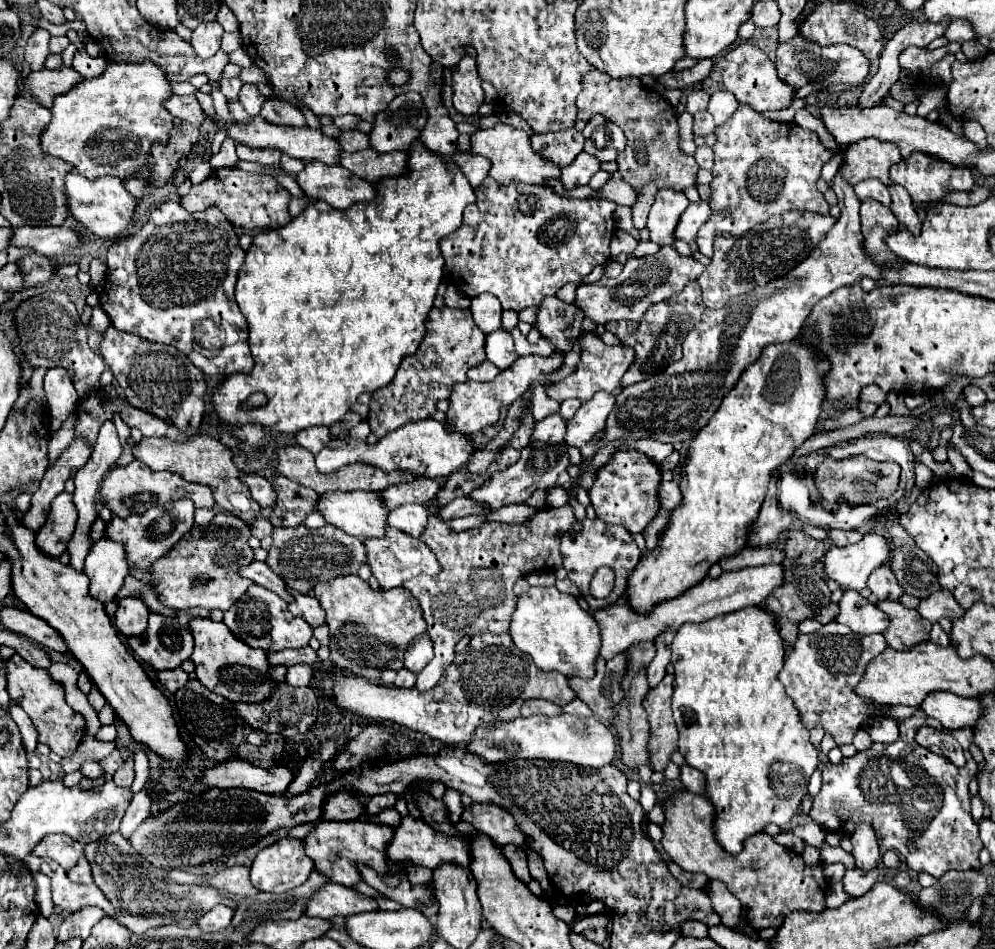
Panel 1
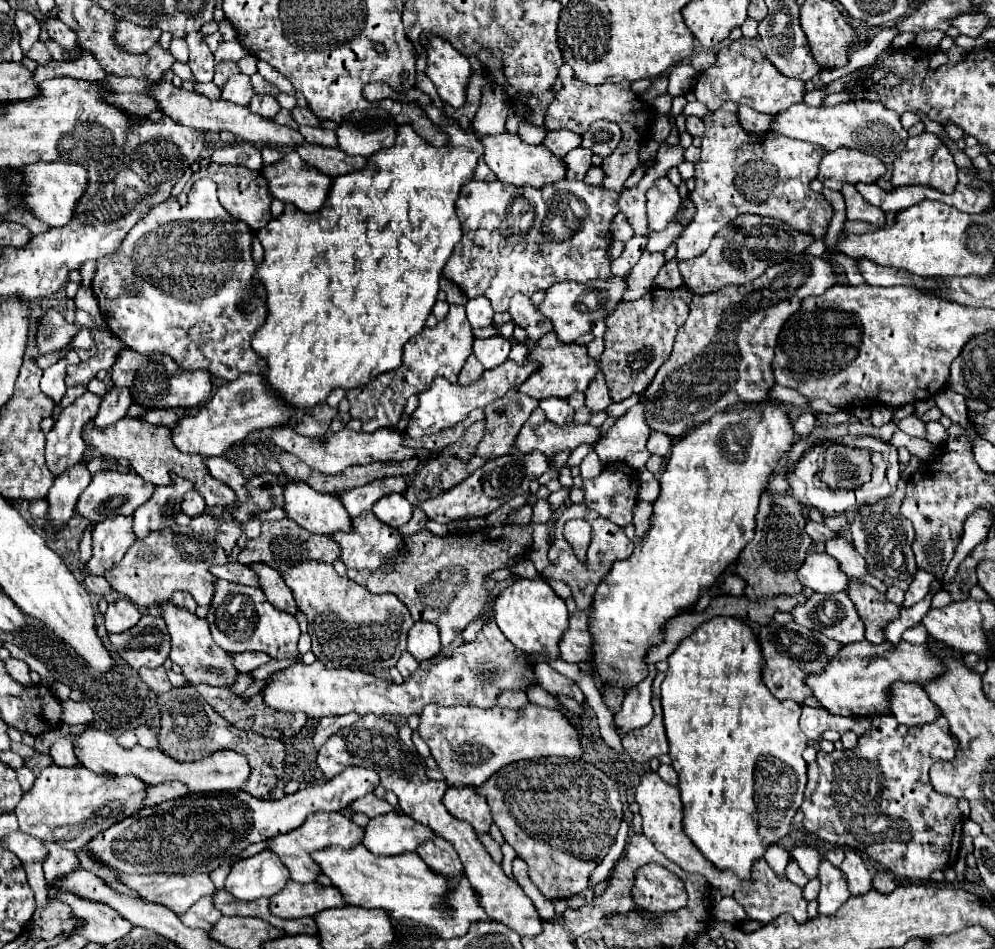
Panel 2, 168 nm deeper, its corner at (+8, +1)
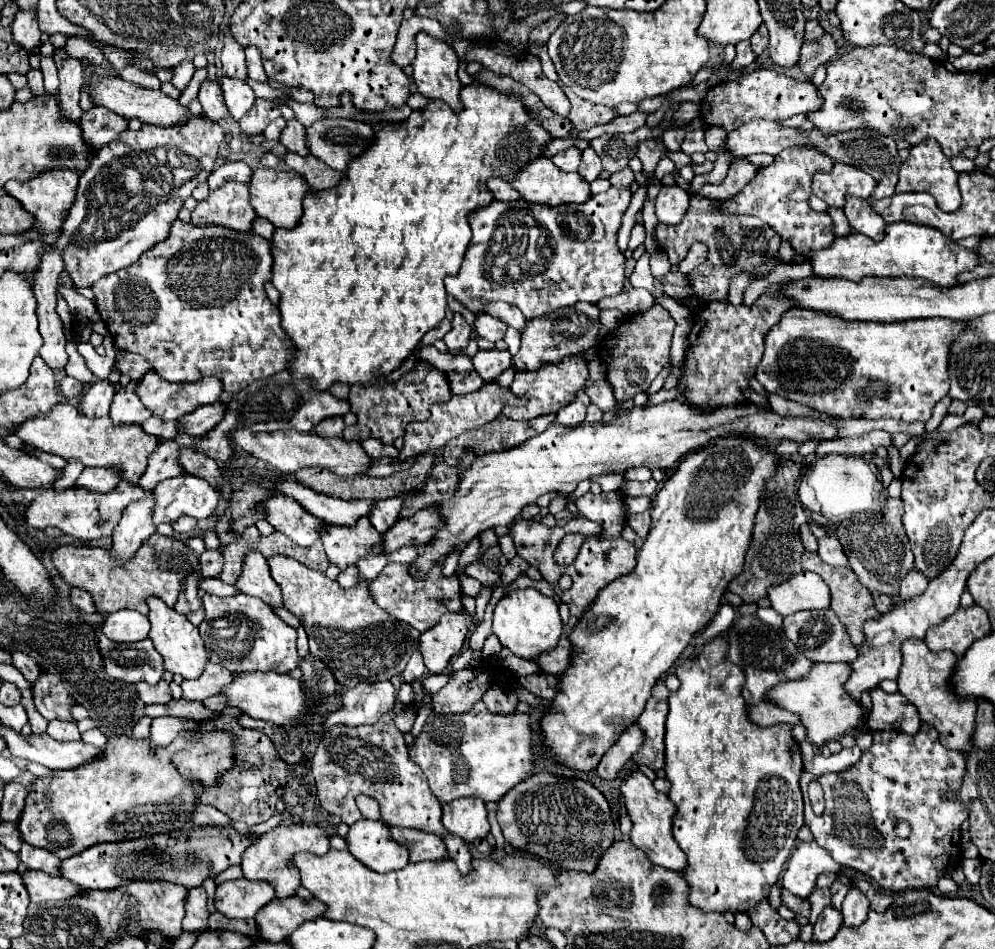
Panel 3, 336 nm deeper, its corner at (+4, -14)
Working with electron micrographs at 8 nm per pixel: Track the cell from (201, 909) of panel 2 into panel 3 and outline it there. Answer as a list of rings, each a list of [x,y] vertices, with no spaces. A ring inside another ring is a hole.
[[[202,886],[188,888],[186,894],[186,916],[184,916],[184,932],[194,932],[194,930],[204,930],[208,924],[208,896]]]

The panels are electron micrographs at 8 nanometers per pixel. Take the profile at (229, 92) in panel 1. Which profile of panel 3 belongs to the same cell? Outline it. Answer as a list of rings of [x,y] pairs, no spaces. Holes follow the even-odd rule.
[[[228,26],[224,28],[224,46],[220,54],[220,76],[230,76],[230,78],[240,78],[246,80],[246,60],[244,60],[244,48],[234,40],[232,32]]]

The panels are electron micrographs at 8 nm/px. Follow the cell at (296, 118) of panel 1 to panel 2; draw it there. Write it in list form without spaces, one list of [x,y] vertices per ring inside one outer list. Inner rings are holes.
[[[254,95],[248,107],[252,113],[258,113],[260,117],[266,117],[266,119],[272,119],[280,111],[280,105],[272,95]]]

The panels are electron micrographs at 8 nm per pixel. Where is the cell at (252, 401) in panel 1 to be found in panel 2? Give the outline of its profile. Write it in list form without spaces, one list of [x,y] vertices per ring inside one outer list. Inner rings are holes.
[[[242,375],[220,387],[196,415],[184,417],[172,431],[172,437],[182,453],[204,453],[206,457],[212,457],[222,455],[232,443],[242,441],[250,431],[282,425],[290,417],[294,417],[294,411],[288,409],[288,405],[284,405],[284,401],[274,393],[264,389],[262,375]]]

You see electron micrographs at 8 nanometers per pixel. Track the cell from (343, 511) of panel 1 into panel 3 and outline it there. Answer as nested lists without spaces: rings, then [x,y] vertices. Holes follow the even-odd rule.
[[[282,494],[266,500],[266,520],[298,546],[310,546],[320,540],[320,530],[324,526],[322,520],[310,516],[296,500]]]

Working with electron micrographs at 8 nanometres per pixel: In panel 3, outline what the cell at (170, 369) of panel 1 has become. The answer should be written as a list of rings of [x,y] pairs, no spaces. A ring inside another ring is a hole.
[[[148,372],[138,384],[138,396],[142,398],[142,404],[162,420],[178,420],[194,412],[198,406],[214,404],[216,400],[220,400],[220,394],[222,394],[222,382],[214,376],[194,380],[194,382],[168,382],[168,380],[162,380],[156,372]]]

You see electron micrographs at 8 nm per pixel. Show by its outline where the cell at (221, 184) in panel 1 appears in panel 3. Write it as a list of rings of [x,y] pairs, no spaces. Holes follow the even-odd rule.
[[[224,184],[222,188],[210,192],[204,202],[198,202],[196,210],[192,212],[192,222],[196,226],[216,224],[236,232],[250,232],[256,214],[248,198],[248,184]]]

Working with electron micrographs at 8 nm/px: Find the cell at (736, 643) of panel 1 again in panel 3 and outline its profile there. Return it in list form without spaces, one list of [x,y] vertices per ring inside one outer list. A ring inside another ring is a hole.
[[[714,638],[712,642],[708,642],[696,662],[692,662],[692,660],[680,662],[676,666],[676,676],[680,680],[680,688],[678,688],[678,692],[670,694],[670,712],[668,712],[668,720],[666,720],[664,772],[666,772],[666,778],[672,784],[668,798],[676,806],[676,814],[674,814],[674,820],[672,820],[672,836],[688,858],[688,864],[680,874],[688,882],[690,904],[694,908],[704,910],[704,912],[720,912],[720,914],[722,912],[746,912],[748,908],[754,908],[764,898],[768,898],[770,888],[778,882],[778,876],[780,876],[786,860],[790,858],[790,852],[796,846],[796,840],[798,840],[796,834],[804,824],[804,816],[802,816],[804,804],[802,804],[802,792],[800,792],[800,786],[798,786],[798,780],[800,780],[800,774],[802,774],[800,746],[794,742],[788,724],[776,724],[776,726],[770,726],[770,728],[760,728],[760,726],[756,726],[748,720],[746,702],[740,696],[742,682],[746,678],[744,678],[744,672],[738,666],[734,666],[726,660],[726,640],[724,638]]]

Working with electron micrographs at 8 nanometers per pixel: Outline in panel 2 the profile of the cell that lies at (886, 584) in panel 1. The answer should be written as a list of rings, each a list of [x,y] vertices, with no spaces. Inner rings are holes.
[[[838,537],[838,539],[828,541],[826,543],[826,553],[830,553],[842,565],[842,569],[846,571],[848,577],[862,579],[864,575],[868,575],[866,561],[862,559],[862,555],[846,539]]]

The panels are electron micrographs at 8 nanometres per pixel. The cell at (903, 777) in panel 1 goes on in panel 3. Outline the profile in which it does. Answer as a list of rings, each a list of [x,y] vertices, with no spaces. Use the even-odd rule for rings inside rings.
[[[922,722],[918,734],[910,736],[898,730],[878,730],[872,734],[874,746],[862,752],[862,758],[844,772],[836,774],[820,774],[814,776],[810,772],[802,772],[800,788],[804,794],[804,824],[814,834],[814,840],[830,852],[830,856],[852,870],[858,870],[872,880],[876,880],[884,890],[920,890],[920,888],[936,888],[940,876],[950,876],[954,866],[962,860],[962,840],[960,840],[960,824],[968,818],[966,806],[956,800],[956,792],[966,772],[966,758],[958,750],[948,750],[938,742],[938,732]],[[820,782],[824,790],[826,810],[818,818],[812,812],[808,800],[808,784]],[[906,820],[910,826],[908,838],[900,838],[896,834],[896,824]]]

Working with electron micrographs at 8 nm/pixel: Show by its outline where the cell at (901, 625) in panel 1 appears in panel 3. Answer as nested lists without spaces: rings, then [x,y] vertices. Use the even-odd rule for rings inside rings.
[[[804,552],[802,556],[802,568],[808,570],[808,572],[816,572],[830,588],[830,610],[838,616],[838,620],[844,624],[846,632],[850,634],[850,640],[854,646],[860,646],[864,642],[864,634],[862,634],[862,624],[874,616],[878,616],[878,612],[874,610],[874,604],[872,604],[872,594],[866,586],[862,586],[858,582],[858,578],[854,576],[854,572],[850,568],[834,568],[826,562],[822,562],[816,552]]]

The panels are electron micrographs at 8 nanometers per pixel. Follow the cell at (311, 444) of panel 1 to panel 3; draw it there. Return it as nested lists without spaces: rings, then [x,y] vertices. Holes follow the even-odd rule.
[[[326,418],[314,428],[314,432],[322,436],[342,436],[342,418]]]

